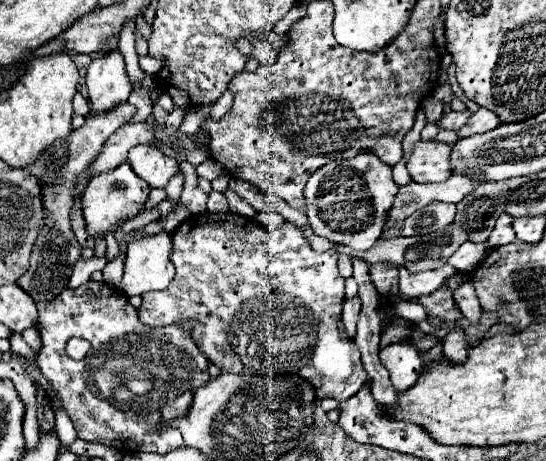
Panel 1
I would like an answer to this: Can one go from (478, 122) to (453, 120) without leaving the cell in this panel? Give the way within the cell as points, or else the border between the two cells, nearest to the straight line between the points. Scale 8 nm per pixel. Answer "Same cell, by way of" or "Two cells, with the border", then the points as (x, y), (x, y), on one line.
Two cells, with the border (456, 132), (464, 124), (466, 124), (468, 118), (470, 118), (470, 116), (473, 114)

